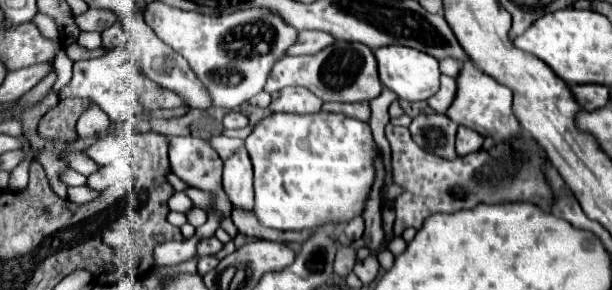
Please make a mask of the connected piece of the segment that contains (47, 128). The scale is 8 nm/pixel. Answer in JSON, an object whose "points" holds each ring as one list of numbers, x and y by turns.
{"points":[[64,99,38,123,38,135,50,141,76,141,76,121,92,105,88,99]]}

